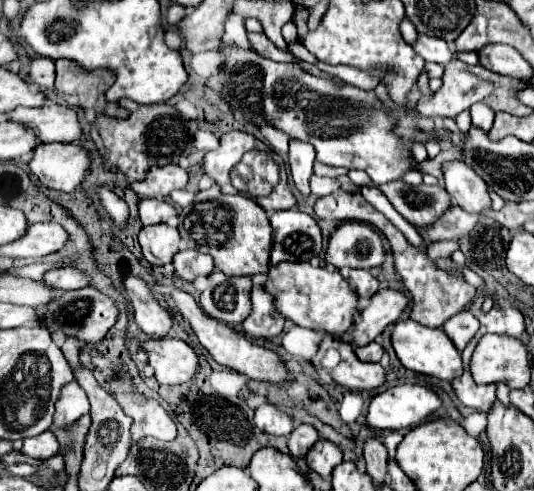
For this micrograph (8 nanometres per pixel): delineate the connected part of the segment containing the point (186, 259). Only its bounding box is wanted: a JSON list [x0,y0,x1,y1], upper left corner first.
[174,250,214,282]

